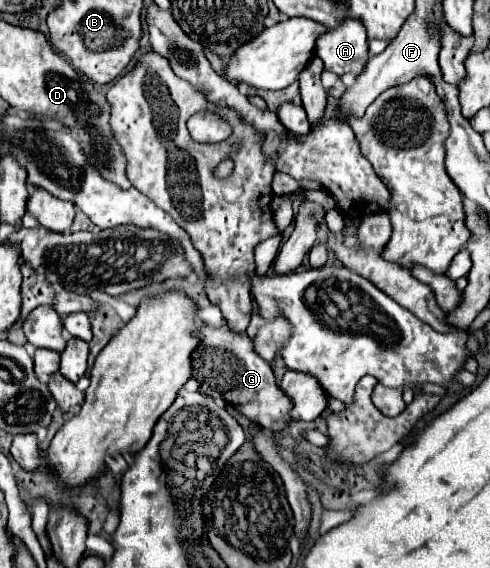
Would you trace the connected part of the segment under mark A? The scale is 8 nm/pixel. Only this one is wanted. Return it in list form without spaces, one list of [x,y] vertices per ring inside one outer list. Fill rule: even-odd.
[[[342,20],[336,28],[318,36],[316,56],[322,58],[326,70],[338,76],[346,72],[360,74],[368,60],[366,28],[362,28],[360,20]]]

